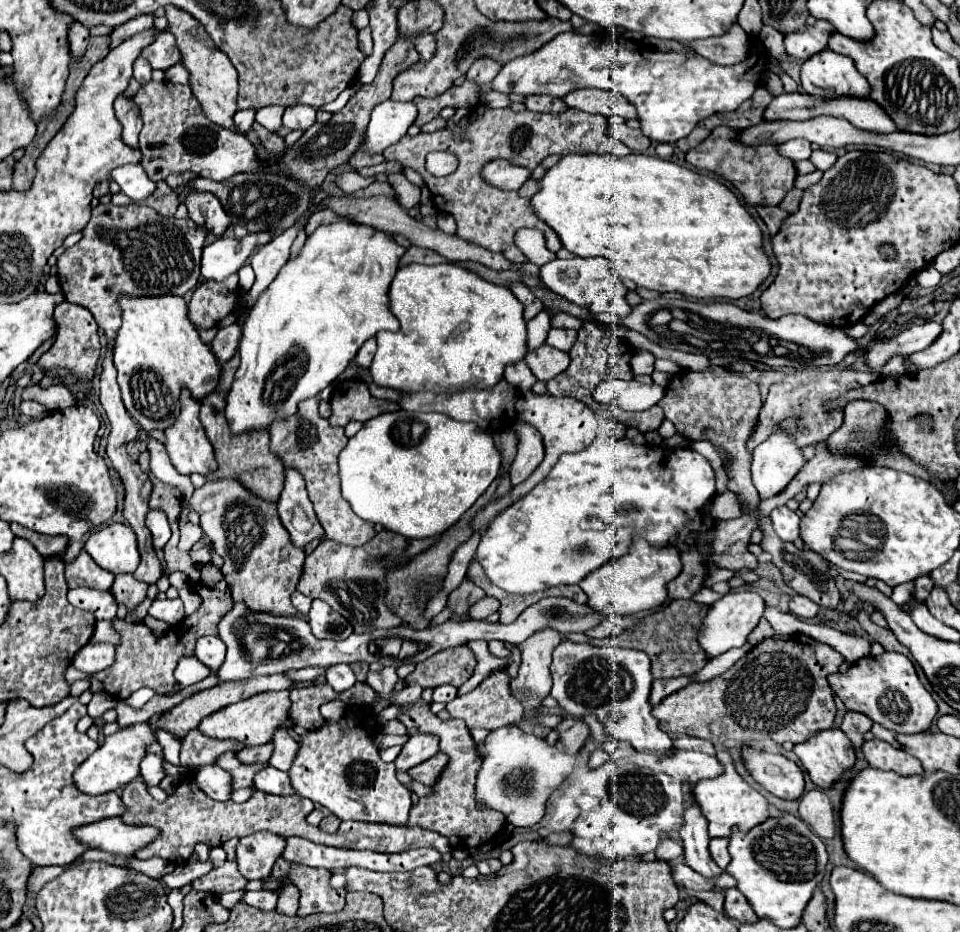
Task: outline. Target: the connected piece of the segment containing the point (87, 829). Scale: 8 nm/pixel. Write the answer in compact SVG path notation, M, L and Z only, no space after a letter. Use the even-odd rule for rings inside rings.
M106 818L94 824L86 824L82 828L74 828L74 836L86 848L134 858L136 850L144 848L158 836L158 828L150 824L126 824L120 818Z

